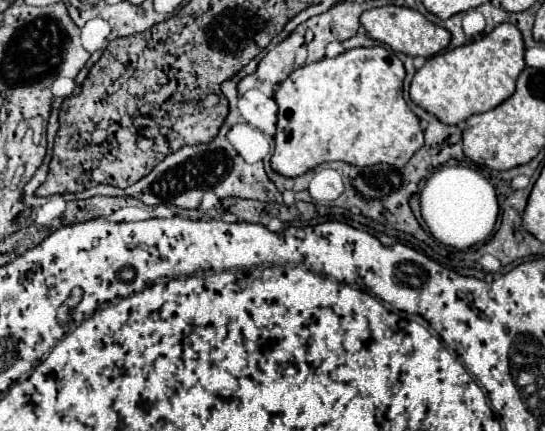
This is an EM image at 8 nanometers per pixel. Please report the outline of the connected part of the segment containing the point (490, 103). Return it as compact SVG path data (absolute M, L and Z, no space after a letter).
M503 22L493 32L483 34L477 40L429 58L423 68L415 72L409 96L419 108L427 110L441 122L449 126L461 124L473 114L493 110L515 92L515 80L525 68L523 54L525 46L521 32L517 26Z

